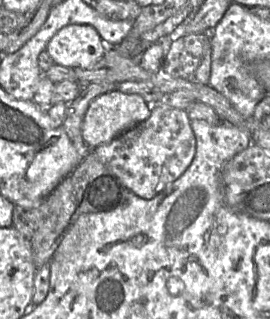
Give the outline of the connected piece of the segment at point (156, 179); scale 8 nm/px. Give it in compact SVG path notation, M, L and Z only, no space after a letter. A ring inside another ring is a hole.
M164 105L151 107L148 119L90 150L126 189L143 199L152 199L178 179L190 166L196 152L196 138L187 112Z

